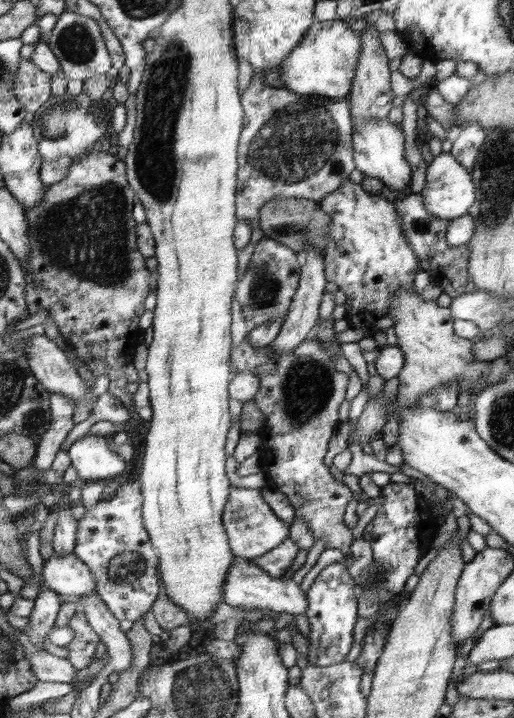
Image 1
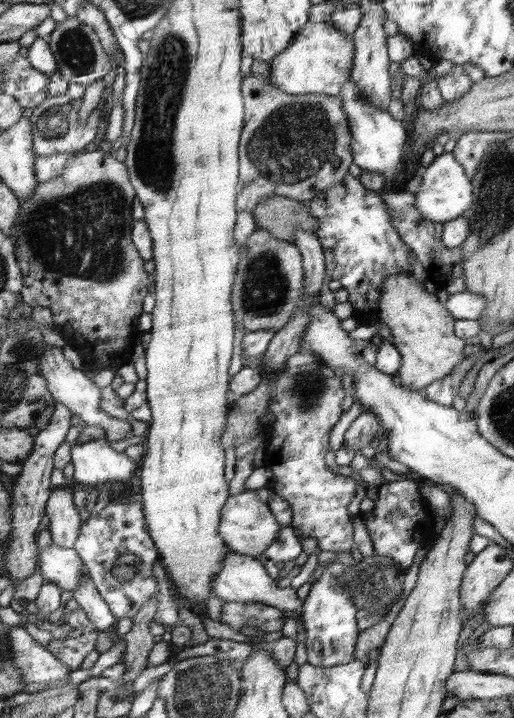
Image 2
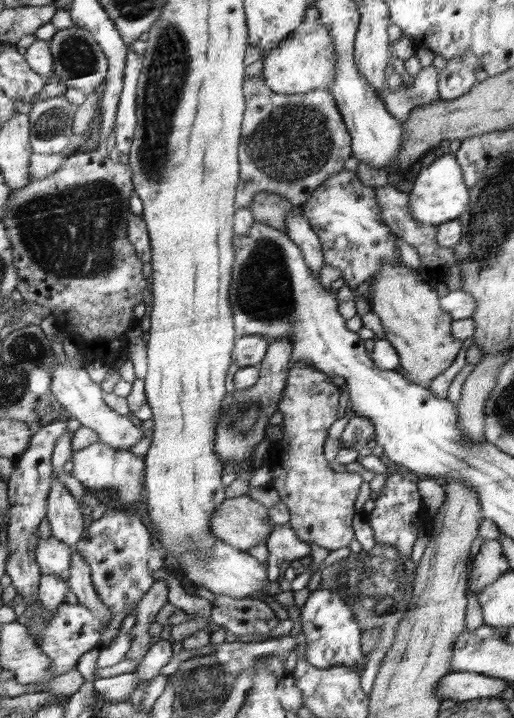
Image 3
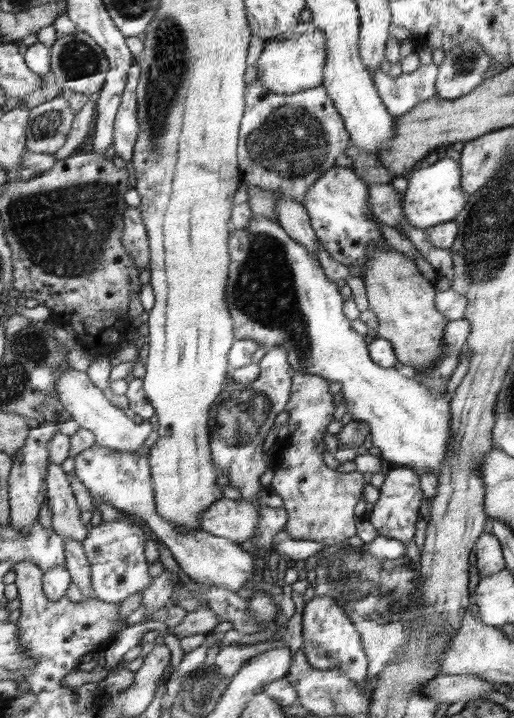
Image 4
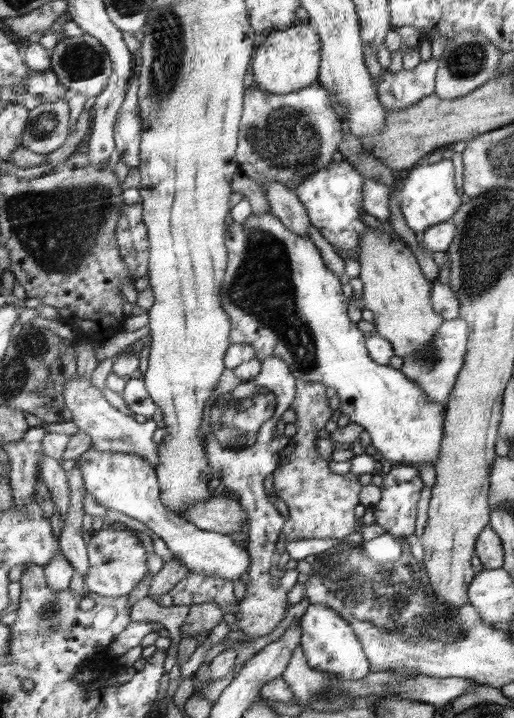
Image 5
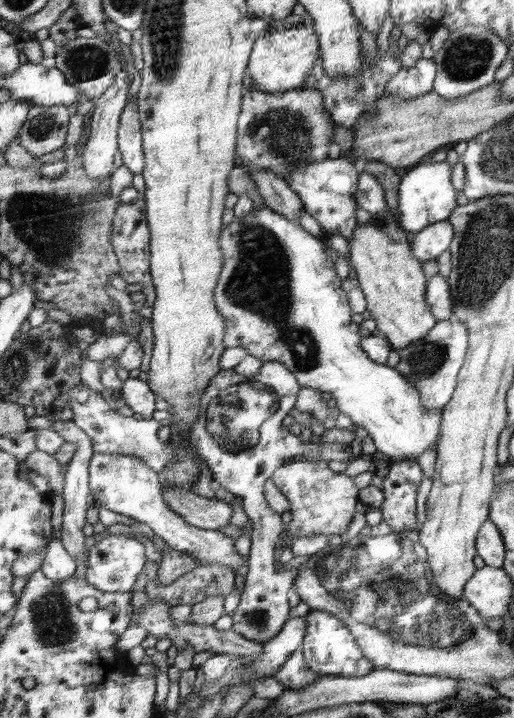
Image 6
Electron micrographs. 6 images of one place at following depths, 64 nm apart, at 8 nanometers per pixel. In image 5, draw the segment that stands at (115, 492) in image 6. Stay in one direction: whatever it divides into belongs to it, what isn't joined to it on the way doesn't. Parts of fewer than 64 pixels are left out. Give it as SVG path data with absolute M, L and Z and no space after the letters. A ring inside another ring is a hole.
M90 446L77 460L82 471L85 489L99 506L111 511L118 511L138 522L144 523L161 538L174 559L180 560L190 574L218 574L221 578L234 581L248 571L249 555L231 536L202 531L179 514L171 512L161 500L160 486L154 467L136 454L100 452Z

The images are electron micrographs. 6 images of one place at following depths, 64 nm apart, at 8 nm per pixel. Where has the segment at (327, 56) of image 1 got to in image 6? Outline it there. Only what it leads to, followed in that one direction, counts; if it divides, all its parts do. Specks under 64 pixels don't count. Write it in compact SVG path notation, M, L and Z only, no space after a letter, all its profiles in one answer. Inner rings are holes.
M296 26L259 37L255 41L251 62L248 63L248 74L254 81L252 88L266 93L300 89L306 84L318 55L319 38L314 27Z

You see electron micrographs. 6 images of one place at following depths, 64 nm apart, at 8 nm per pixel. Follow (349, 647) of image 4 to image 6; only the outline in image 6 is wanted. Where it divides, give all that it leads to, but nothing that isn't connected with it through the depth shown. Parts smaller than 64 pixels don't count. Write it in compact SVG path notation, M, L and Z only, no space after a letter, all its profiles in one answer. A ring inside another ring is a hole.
M310 609L306 618L306 635L301 649L310 670L320 672L322 675L338 675L350 678L366 676L375 669L372 661L366 660L366 657L362 656L360 645L350 630L336 616L332 616L330 612Z

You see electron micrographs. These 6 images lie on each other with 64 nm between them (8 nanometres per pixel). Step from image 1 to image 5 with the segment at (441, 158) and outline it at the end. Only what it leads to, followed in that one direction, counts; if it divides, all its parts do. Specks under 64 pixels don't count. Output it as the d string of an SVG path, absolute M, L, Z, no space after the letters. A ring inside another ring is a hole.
M442 159L436 164L412 167L402 180L400 208L409 226L415 233L428 230L438 223L450 221L463 206L455 184L455 168L451 159Z

